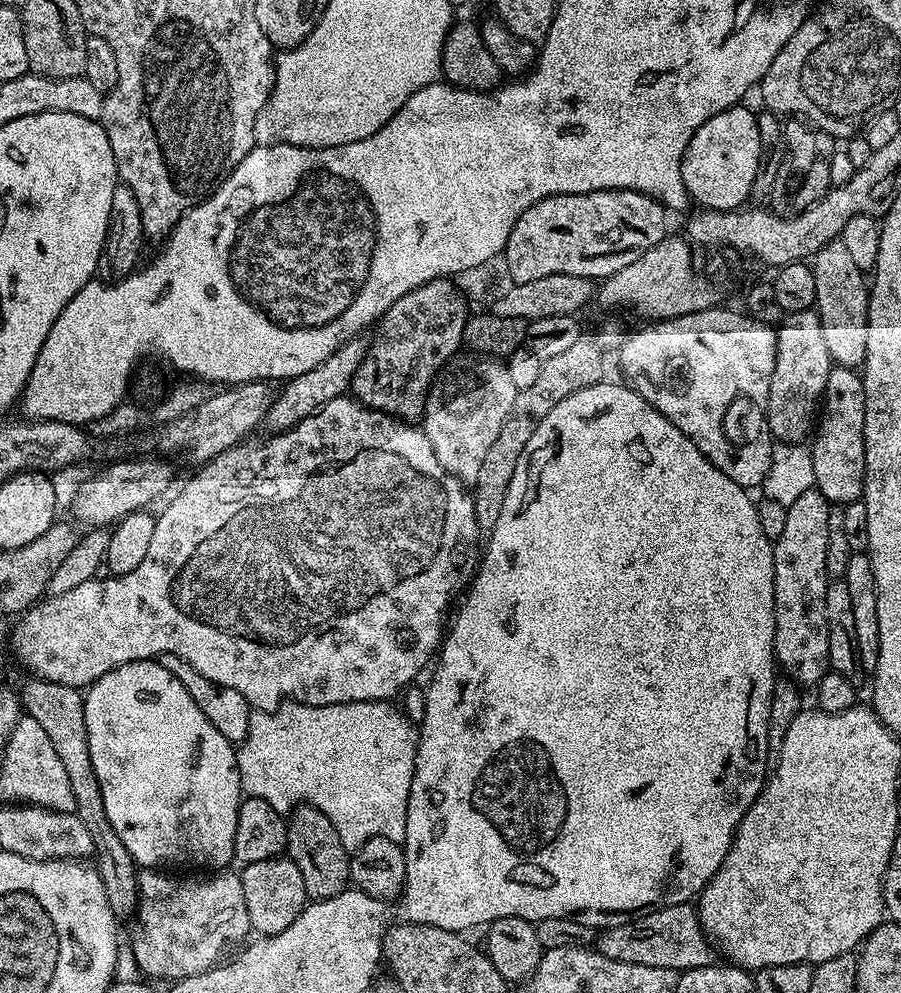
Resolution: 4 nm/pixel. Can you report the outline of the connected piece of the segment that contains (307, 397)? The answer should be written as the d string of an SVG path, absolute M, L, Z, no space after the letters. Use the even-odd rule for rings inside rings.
M363 335L355 336L354 339L346 341L344 346L330 358L326 358L322 366L314 366L314 370L287 381L281 387L285 388L281 392L279 389L278 395L273 399L272 408L266 417L267 427L272 427L276 432L285 432L288 428L294 428L298 422L313 416L319 408L326 407L334 398L345 395L351 389L352 379L358 366L362 366L368 353L370 344L364 339Z

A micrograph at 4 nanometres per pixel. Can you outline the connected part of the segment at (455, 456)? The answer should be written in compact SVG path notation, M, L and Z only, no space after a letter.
M457 354L444 365L432 381L428 401L424 407L422 427L438 454L438 462L446 466L465 485L475 485L478 470L494 438L502 430L514 406L517 389L510 379L510 370L503 359L479 354Z

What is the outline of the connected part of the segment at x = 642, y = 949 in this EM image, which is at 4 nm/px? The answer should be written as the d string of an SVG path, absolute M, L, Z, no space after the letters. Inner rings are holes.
M667 903L637 920L601 931L594 948L606 958L614 958L614 962L672 968L678 974L687 968L701 968L714 960L714 945L700 925L697 909L691 903Z

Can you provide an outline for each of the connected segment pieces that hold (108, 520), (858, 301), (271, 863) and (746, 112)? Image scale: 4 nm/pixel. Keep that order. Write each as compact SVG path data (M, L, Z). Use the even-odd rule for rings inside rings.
M120 460L93 480L85 479L71 502L70 512L84 526L112 526L131 512L147 509L172 484L172 468L164 460Z
M839 238L822 246L811 257L810 267L814 274L816 291L815 311L822 322L822 335L826 338L826 350L830 350L833 365L859 369L866 358L866 334L868 333L869 281L858 270L852 255Z
M281 854L266 862L243 865L239 877L242 894L246 894L246 912L250 914L252 928L258 930L260 936L277 936L286 930L286 926L290 926L304 905L309 903L306 886L302 884L302 870L298 870L298 866L294 866L287 855Z
M745 106L727 108L722 114L714 114L690 138L690 146L686 146L686 154L682 158L682 182L686 186L689 197L700 203L699 207L714 212L730 212L739 209L752 195L755 176L760 166L760 138L758 134L757 113Z

